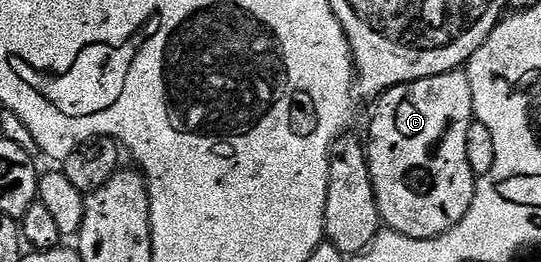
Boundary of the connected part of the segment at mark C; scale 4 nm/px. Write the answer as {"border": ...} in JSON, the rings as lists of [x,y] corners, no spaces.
{"border":[[[462,69],[450,70],[437,76],[422,78],[416,82],[406,82],[400,86],[395,86],[392,90],[387,90],[378,99],[379,107],[375,110],[375,115],[371,118],[371,131],[365,134],[365,145],[367,147],[367,166],[371,170],[373,180],[373,192],[377,200],[379,217],[382,225],[388,231],[395,231],[401,236],[409,238],[435,238],[443,233],[449,232],[454,226],[463,219],[465,212],[469,212],[469,204],[473,204],[475,195],[475,184],[477,175],[473,168],[469,168],[469,156],[465,152],[465,136],[469,136],[469,128],[475,116],[473,108],[473,88],[469,84],[466,73]]]}

